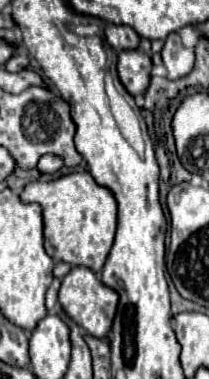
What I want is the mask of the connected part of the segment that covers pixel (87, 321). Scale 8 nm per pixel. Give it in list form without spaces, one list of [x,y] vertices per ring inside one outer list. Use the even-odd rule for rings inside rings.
[[[85,266],[71,268],[69,274],[63,278],[61,288],[59,288],[59,304],[63,306],[65,314],[75,324],[79,324],[91,336],[97,336],[97,338],[107,336],[111,322],[113,322],[113,316],[115,316],[115,310],[117,310],[117,302],[119,302],[119,296],[115,294],[115,290],[111,290],[109,286],[103,286],[103,282],[97,280],[93,270],[85,268]]]

